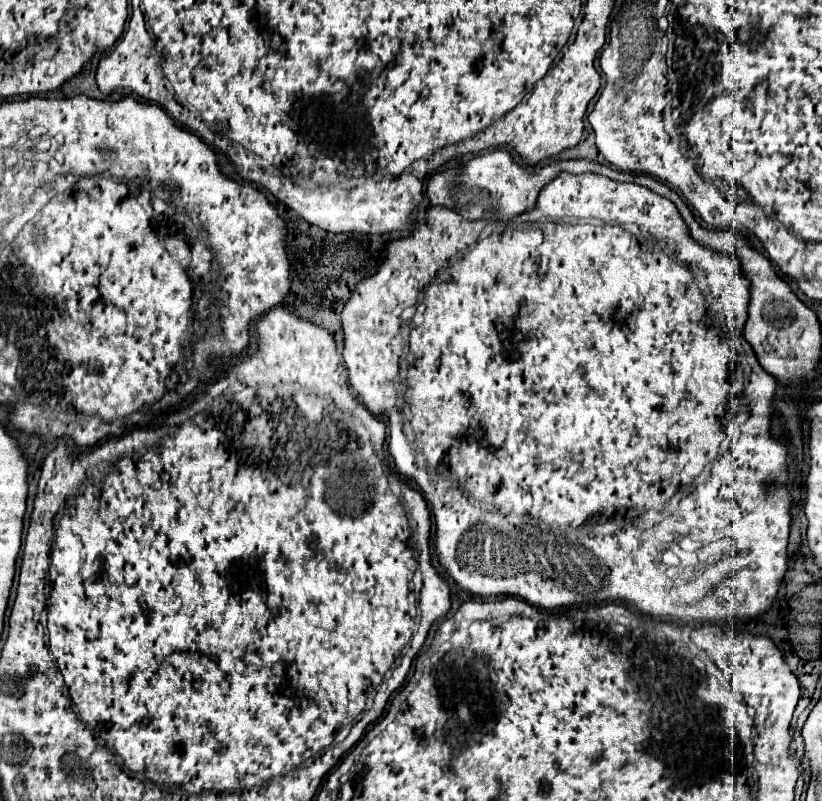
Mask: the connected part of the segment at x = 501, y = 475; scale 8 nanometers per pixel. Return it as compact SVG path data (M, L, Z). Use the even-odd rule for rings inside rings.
M563 172L563 174L559 174L559 178L555 178L555 180L553 180L553 182L549 182L549 184L547 184L547 186L545 186L545 188L543 188L543 190L541 190L541 194L539 194L539 198L537 198L537 208L535 208L535 210L531 210L531 212L525 212L525 214L521 214L521 216L517 216L517 218L515 218L515 220L513 220L513 222L509 222L509 224L511 224L511 226L523 226L523 224L529 224L529 226L525 226L525 230L519 230L519 228L505 228L505 230L503 230L503 232L495 232L495 234L491 234L491 236L489 236L489 238L485 238L485 240L479 240L479 242L477 242L477 246L475 246L475 248L467 248L467 246L469 246L469 244L473 244L473 242L475 242L475 240L477 240L477 236L479 236L479 232L481 232L481 230L483 230L483 228L485 228L485 226L483 226L483 222L463 222L463 218L461 218L461 216L459 216L459 214L455 214L455 212L453 212L453 210L447 210L447 208L441 208L441 206L433 206L433 208L429 208L429 210L427 210L427 214L425 214L425 218L427 218L427 222L425 222L425 224L421 224L421 226L417 226L417 230L413 230L413 232L411 232L411 234L409 234L409 236L405 236L405 238L399 238L399 240L393 240L393 242L389 242L389 244L387 244L387 250L385 250L385 254L383 254L383 260L381 260L381 266L379 266L379 270L377 270L377 272L375 272L375 274L373 274L373 276L371 276L371 278L367 278L367 280L363 280L363 282L359 282L359 284L357 284L357 286L355 286L355 290L353 290L353 296L351 296L351 298L349 298L349 302L347 302L347 304L345 304L345 308L343 308L343 314L341 314L341 318L343 318L343 332L345 332L345 350L343 350L343 360L345 360L345 364L347 364L347 370L349 370L349 382L351 382L351 386L353 386L353 390L355 390L355 392L357 392L357 394L359 394L359 396L361 396L361 400L363 400L363 402L365 402L365 406L367 406L367 408L369 408L369 410L371 410L371 412L373 412L373 414L381 414L381 412L387 412L387 414L383 414L383 416L387 416L387 418L388 418L388 451L389 451L389 452L390 452L390 454L391 454L391 456L392 456L392 457L393 457L393 459L394 459L394 462L395 462L395 466L396 466L396 471L397 471L397 473L398 473L398 474L399 474L399 475L401 475L401 476L402 476L402 477L403 477L403 478L411 478L411 480L413 480L413 482L415 482L415 484L417 484L417 486L419 486L419 488L421 488L421 490L423 490L423 496L425 496L425 500L427 500L427 504L429 504L429 506L431 506L431 512L433 512L433 516L435 516L435 528L437 528L437 530L435 530L435 536L437 536L437 540L435 540L435 546L437 546L437 556L439 556L439 562L441 562L441 566L443 566L443 568L445 568L445 572L447 572L447 574L449 574L449 576L451 576L451 578L453 578L453 580L455 580L455 582L457 582L457 584L459 584L459 586L461 586L461 588L463 588L463 590L467 590L467 592L473 592L473 594L479 594L479 596L499 596L499 594L507 594L507 596L519 596L519 598L523 598L523 600L527 600L527 602L531 602L531 604L535 604L535 606L541 606L541 608L559 608L559 606L571 606L571 604L601 604L601 602L609 602L609 600L611 600L611 602L623 602L623 604L625 604L625 605L626 605L626 606L627 606L627 607L628 607L628 608L629 608L629 609L630 609L630 610L631 610L631 611L633 611L633 612L636 612L636 613L638 613L638 612L640 612L640 613L641 613L641 614L643 614L643 615L648 615L648 616L655 616L655 617L659 617L659 618L670 618L670 617L671 617L671 619L673 619L673 620L676 620L676 621L679 621L679 622L682 622L682 623L687 623L687 624L693 624L693 623L709 623L709 622L719 622L719 620L727 620L727 618L733 618L733 616L745 616L745 618L755 618L755 616L759 616L759 614L763 614L763 612L765 612L765 610L769 610L769 608L771 608L771 604L773 604L773 600L775 600L775 596L777 596L777 590L779 590L779 582L781 582L781 580L783 580L783 576L785 576L785 572L787 572L787 540L789 540L789 494L787 494L787 490L785 490L785 488L783 488L783 486L777 486L777 488L775 488L775 492L773 492L773 494L767 494L767 492L765 492L765 488L767 488L767 486L765 486L765 482L767 482L767 480L769 480L769 478L771 478L771 480L775 480L775 482L781 482L781 480L785 480L785 478L787 478L787 466L785 466L785 458L787 458L787 448L785 448L785 446L783 446L783 444L781 444L781 442L779 442L779 440L773 440L773 438L771 438L771 430L769 430L769 426L771 426L771 408L773 408L773 396L775 396L775 388L777 388L777 384L775 384L775 378L773 378L773 376L771 376L771 374L769 374L769 372L759 372L759 376L755 376L755 380L751 380L751 372L749 372L749 384L751 384L751 404L747 404L747 406L749 406L749 410L751 410L751 414L749 414L749 416L751 416L751 420L749 420L749 418L748 418L748 419L747 419L747 420L746 420L746 421L745 421L745 422L743 422L743 421L735 421L735 417L733 417L733 416L735 416L735 414L737 414L737 410L741 410L741 408L743 408L743 388L745 388L745 380L743 380L743 370L741 370L741 366L739 366L739 356L737 356L737 354L735 354L735 352L733 352L733 350L731 350L731 348L729 348L729 345L730 345L730 346L731 346L731 347L733 347L733 348L734 348L734 349L736 349L736 350L738 350L738 351L740 351L740 352L741 352L741 353L742 353L742 354L743 354L743 353L745 353L745 354L747 354L747 356L751 356L751 352L753 352L753 350L752 350L752 348L751 348L751 346L750 346L750 344L749 344L749 343L748 343L748 342L746 342L746 341L745 341L745 340L744 340L744 339L743 339L743 338L741 338L741 328L743 328L743 324L745 324L745 322L746 322L746 321L747 321L747 306L749 306L749 280L747 280L747 278L745 278L745 276L739 276L739 262L737 262L737 260L735 260L735 256L729 256L729 254L725 254L725 252L711 252L711 250L707 250L707 248L703 248L703 246L699 246L699 244L697 244L697 242L695 242L695 240L693 240L693 238L691 238L691 236L689 236L689 234L687 234L687 228L685 228L685 222L683 222L683 220L681 220L681 216L679 216L679 212L677 212L677 208L675 208L675 206L673 206L673 204L669 204L669 200L667 200L667 198L663 198L663 196L659 196L659 194L655 194L655 192L651 192L651 190L647 190L647 188L643 188L643 186L639 186L639 184L623 184L623 182L613 182L613 180L607 180L607 178L605 178L605 176L597 176L597 174L579 174L579 176L573 176L573 174L567 174L567 172ZM561 220L567 220L567 222L573 222L573 224L575 224L575 222L583 222L583 220L595 220L595 222L601 222L601 224L607 224L607 226L591 226L591 224L579 224L579 226L573 226L573 224L567 224L567 222L561 222ZM609 224L637 224L637 226L639 226L639 230L641 230L641 232L645 232L645 234L651 234L651 236L653 236L653 238L655 238L655 240L657 240L657 242L665 242L665 246L667 246L667 248L671 248L671 250L673 250L673 254L675 254L675 258L677 258L677 262L683 262L683 264L687 264L687 266L691 266L691 268L697 268L697 270L699 270L699 272L701 272L701 274L703 274L703 281L697 281L697 282L698 282L698 283L697 283L697 287L698 287L698 288L699 288L699 289L700 289L700 291L701 291L701 292L703 292L703 296L705 296L705 298L703 298L703 296L701 296L701 292L699 292L699 290L697 290L697 288L695 288L695 284L693 284L693 274L691 274L691 270L689 270L689 268L687 268L687 266L683 266L683 264L677 264L677 262L675 262L675 260L673 260L673 258L671 258L671 256L667 256L667 250L663 250L663 248L661 248L661 246L659 246L659 244L657 244L657 242L653 242L653 240L651 240L651 238L647 238L647 240L643 240L643 238L639 238L639 236L635 236L635 234L631 234L631 232L625 232L625 230L623 230L623 228L621 228L621 226L609 226ZM421 292L423 292L423 298L421 298L421 302L419 302L419 304L417 304L417 314L415 314L415 316L413 316L413 320L411 320L411 324L409 324L409 326L411 326L411 328L409 328L409 350L411 350L411 354L413 354L413 360L415 360L415 366L413 366L413 364L411 364L411 366L409 366L409 370L407 370L407 384L405 384L405 392L407 392L407 396L409 396L409 398L407 398L407 396L406 396L406 395L405 395L405 393L402 393L402 392L400 392L400 391L399 391L399 390L398 390L398 389L396 389L396 388L395 388L395 383L396 383L396 382L398 382L398 383L400 383L400 384L403 384L403 380L402 380L402 379L401 379L401 378L400 378L400 376L399 376L399 356L401 356L401 350L403 350L403 342L401 342L401 344L395 344L395 348L393 348L393 342L397 342L397 340L401 340L401 336L399 336L399 334L401 334L401 318L399 318L399 316L401 316L401 312L403 312L403 308L409 308L409 306L415 306L415 302L417 302L417 300L419 300L419 296L421 296ZM707 311L708 311L708 312L709 312L709 313L710 313L710 314L712 314L712 316L714 316L714 315L715 315L715 316L716 316L716 315L717 315L717 316L719 316L719 318L721 318L721 324L723 324L723 326L725 326L725 328L727 328L727 332L729 332L729 333L728 333L728 338L729 338L729 341L728 341L728 344L727 344L727 340L725 340L725 338L721 338L721 336L717 336L717 332L715 332L715 330L713 330L713 328L709 328L709 326L707 326L707 324L705 324L705 314L707 314ZM629 312L631 312L631 316L633 316L633 318L631 318L631 322L627 322L627 316L629 316ZM513 324L515 324L515 328L513 328L513 332L505 332L505 330L507 330L507 328L509 328L509 326L513 326ZM406 398L407 398L407 404L409 404L409 410L411 410L411 428L413 428L413 432L415 432L415 446L417 446L417 448L419 448L419 450L421 450L421 452L423 452L423 454L425 454L425 458L427 458L427 462L429 462L429 464L431 464L431 468L435 468L435 470L437 470L437 472L439 472L439 476L433 476L433 474L429 474L429 472L427 472L427 470L423 470L423 468L419 468L419 466L417 466L417 448L415 448L415 446L413 446L413 444L409 444L409 443L407 443L407 439L406 439L406 437L405 437L405 435L404 435L404 433L403 433L403 425L404 425L404 422L403 422L403 421L404 421L404 417L403 417L403 413L402 413L402 410L403 410L403 408L404 408L404 406L405 406L405 404L406 404ZM549 406L551 406L551 424L547 424L547 408L549 408ZM563 470L573 470L573 472L569 472L569 484L565 484L565 472L563 472ZM695 478L700 478L700 484L697 484L697 486L695 486L695 485L694 485L694 483L693 483L693 480L695 480ZM639 515L643 515L643 527L642 527L642 526L641 526L641 524L637 524L637 522L633 522L633 524L631 524L631 526L625 526L625 528L621 528L621 530L616 530L616 531L615 531L615 532L613 532L613 534L609 534L609 533L608 533L608 527L610 527L610 525L611 525L611 524L612 524L612 521L611 521L611 520L613 520L613 522L629 522L629 520L633 520L633 519L636 519L636 518L639 518L639 517L640 517L640 516L639 516Z

